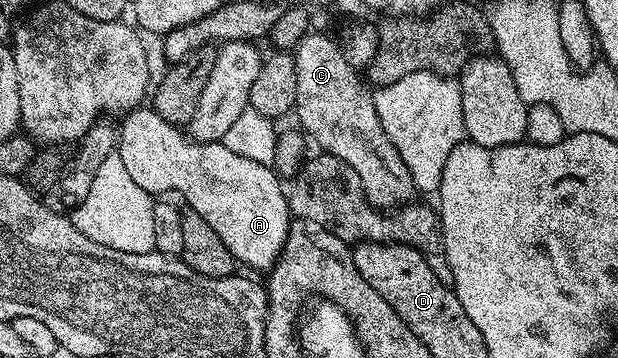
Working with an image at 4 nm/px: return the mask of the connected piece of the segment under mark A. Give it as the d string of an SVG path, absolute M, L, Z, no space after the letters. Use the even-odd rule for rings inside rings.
M137 108L131 110L125 115L120 122L120 129L116 134L116 152L120 156L120 160L124 160L124 168L132 176L135 184L140 184L140 188L144 188L151 196L166 196L169 190L175 190L180 197L186 201L185 205L191 210L200 212L200 216L204 216L204 220L208 220L216 231L216 236L220 236L220 240L224 240L224 248L228 248L228 252L232 252L235 263L251 266L254 270L269 271L274 263L278 261L278 257L282 254L284 248L284 240L290 231L292 215L290 212L290 203L288 201L287 191L284 189L283 183L280 181L278 174L267 163L257 162L256 160L248 160L248 156L240 156L236 152L232 152L232 148L226 146L225 141L221 142L195 142L189 133L183 132L179 127L174 126L168 120L164 120L153 108Z

